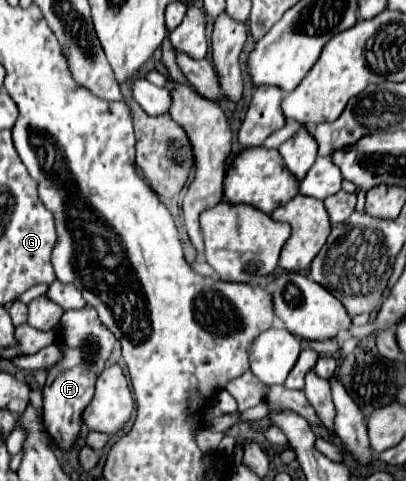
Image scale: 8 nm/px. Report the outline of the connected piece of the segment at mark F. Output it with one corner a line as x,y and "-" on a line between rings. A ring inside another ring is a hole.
86,306
76,312
64,312
60,320
60,336
62,336
60,346
64,348
64,358
58,362
58,366
48,370
48,380
44,386
42,420
54,444
60,450
70,452
78,440
82,428
82,412
86,404
90,404
92,400
98,372
106,366
106,360
112,354
116,338
100,322
98,312
92,306

